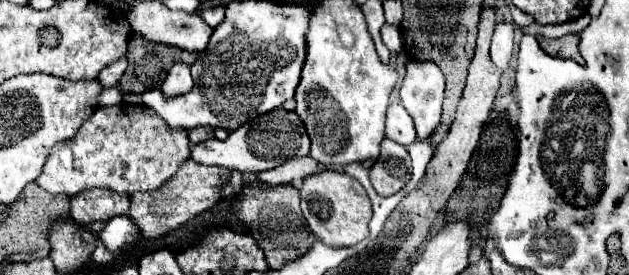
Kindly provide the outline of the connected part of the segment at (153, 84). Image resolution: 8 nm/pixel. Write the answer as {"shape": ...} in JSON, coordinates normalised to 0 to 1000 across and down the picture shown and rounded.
{"shape":[[[211,138],[202,175],[205,240],[189,291],[189,335],[234,335],[253,320],[259,284],[278,225],[307,233],[313,218],[313,189],[285,182],[278,167],[234,153],[227,138]]]}

